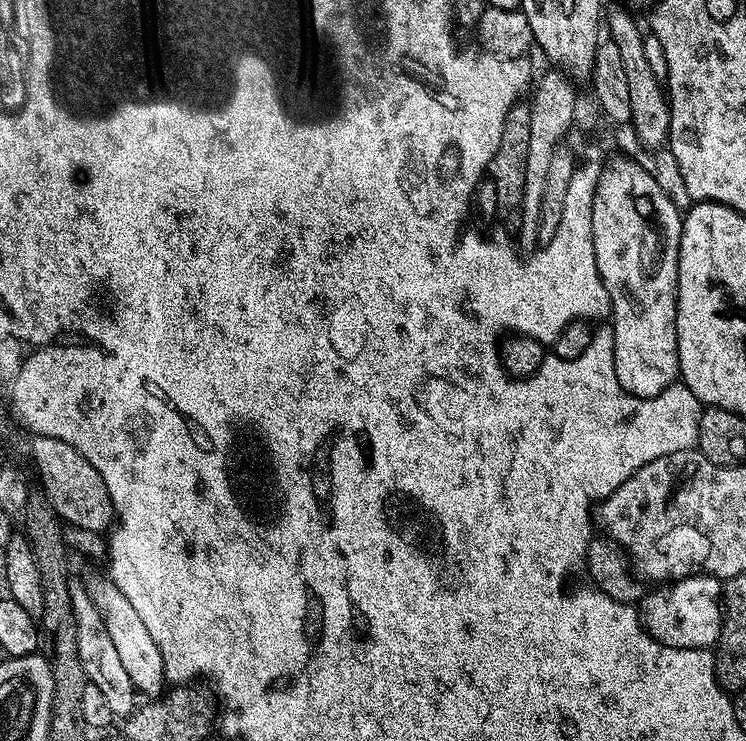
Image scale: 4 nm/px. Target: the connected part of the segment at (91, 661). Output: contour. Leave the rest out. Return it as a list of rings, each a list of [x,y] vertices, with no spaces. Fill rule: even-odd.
[[[73,583],[71,592],[73,618],[77,626],[78,658],[84,664],[87,679],[94,686],[98,686],[98,690],[102,690],[106,702],[110,702],[113,717],[127,718],[132,715],[138,704],[136,687],[130,682],[130,674],[126,674],[126,669],[122,666],[122,658],[118,658],[118,650],[106,630],[106,622],[102,622],[102,614],[98,614],[85,585]]]

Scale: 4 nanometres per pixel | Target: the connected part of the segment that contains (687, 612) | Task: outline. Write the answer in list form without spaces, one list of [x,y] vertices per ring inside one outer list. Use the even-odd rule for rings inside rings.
[[[699,575],[686,576],[684,579],[669,583],[667,586],[657,587],[660,588],[657,592],[649,591],[642,601],[644,629],[659,644],[665,644],[671,648],[711,649],[720,633],[720,621],[722,619],[721,587],[721,581],[717,577]]]

